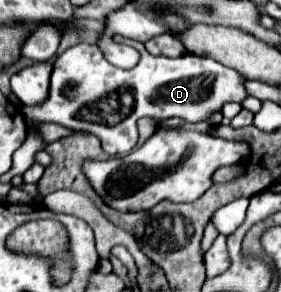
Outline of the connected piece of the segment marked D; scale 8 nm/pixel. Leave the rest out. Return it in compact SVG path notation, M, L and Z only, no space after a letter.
M115 35L115 43L123 43L129 47L135 47L141 55L139 63L133 69L119 69L111 65L103 51L97 45L79 43L71 49L67 49L63 55L55 61L55 71L51 75L51 91L43 105L35 107L21 107L27 121L45 121L45 123L59 123L63 127L75 129L75 131L87 131L101 139L101 145L105 153L109 155L127 155L137 145L137 121L141 117L153 117L157 121L169 119L169 117L181 117L187 123L201 123L207 121L213 113L219 113L221 107L229 101L241 103L245 97L249 97L245 89L245 77L237 73L235 69L229 69L209 57L193 57L191 53L185 53L183 57L169 59L169 57L155 57L151 53L145 53L143 43L137 43L133 39Z

